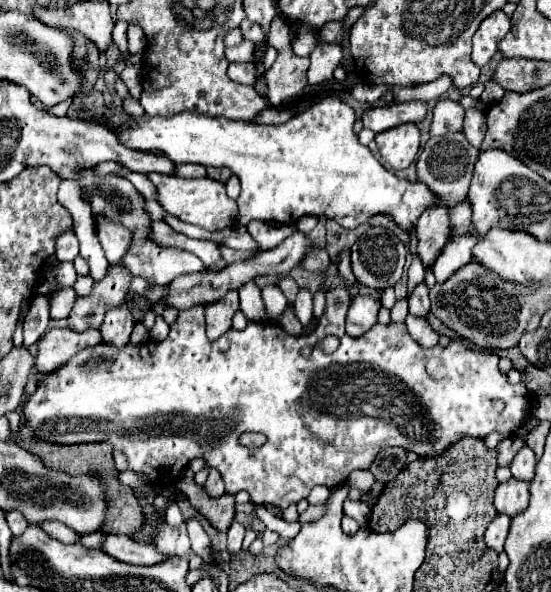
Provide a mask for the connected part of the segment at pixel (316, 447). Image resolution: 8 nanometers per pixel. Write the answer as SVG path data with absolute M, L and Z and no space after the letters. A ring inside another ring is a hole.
M330 300L330 308L324 310L322 318L316 320L314 330L306 336L292 336L288 332L284 332L284 328L278 322L248 322L248 326L244 330L228 330L224 336L220 336L218 340L208 340L206 338L206 326L204 326L204 306L194 306L192 310L182 310L178 312L178 320L170 326L170 334L164 342L144 342L140 346L124 346L124 350L112 350L110 346L92 346L88 350L82 350L80 354L76 354L72 358L72 362L68 362L66 366L62 366L60 370L48 374L48 378L44 378L36 390L28 396L28 402L24 404L24 416L28 426L34 428L34 436L48 440L48 442L58 442L58 444L82 444L82 442L108 442L112 446L112 456L114 456L114 464L116 470L132 470L136 474L144 474L148 478L148 482L154 484L166 484L166 482L174 482L178 480L180 472L190 464L190 460L194 458L204 458L208 462L210 468L216 468L222 474L222 480L226 484L226 492L228 494L238 494L240 490L246 490L250 494L250 500L254 504L272 504L278 506L282 510L286 510L290 504L298 504L300 500L308 498L310 490L314 486L326 486L326 488L336 488L338 484L342 484L350 472L354 470L368 470L370 464L374 462L376 454L386 448L386 446L400 446L408 452L416 452L418 456L440 456L446 448L450 448L454 442L458 442L464 436L474 436L474 438L486 438L490 432L500 432L506 438L510 438L520 426L522 422L528 418L532 402L530 402L530 394L524 388L524 384L510 384L508 378L498 370L498 356L494 352L488 350L472 350L468 346L464 346L460 340L452 340L448 348L442 346L434 346L424 350L420 344L416 344L416 340L408 334L406 324L396 324L390 322L388 326L376 324L372 326L372 330L368 330L366 334L362 334L360 338L352 338L346 334L346 310L348 304L340 304L336 300ZM326 336L336 336L340 340L340 346L336 348L336 352L332 354L324 354L318 346L318 342ZM310 346L310 358L302 356L302 348ZM244 432L262 432L268 442L262 448L254 448L248 450L240 444L240 436Z

